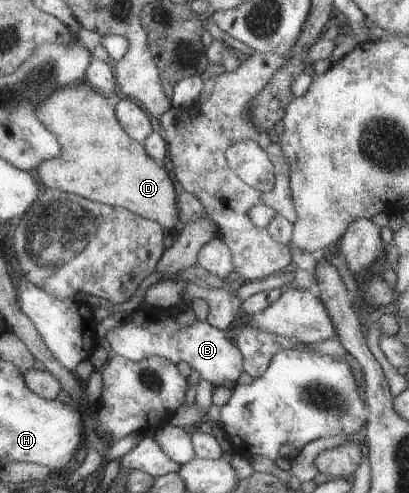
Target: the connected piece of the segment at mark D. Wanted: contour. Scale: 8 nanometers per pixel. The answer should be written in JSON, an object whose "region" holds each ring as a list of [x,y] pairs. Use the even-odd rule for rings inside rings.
{"region":[[[81,81],[57,88],[44,102],[34,107],[37,119],[57,137],[62,147],[60,156],[41,162],[36,167],[35,177],[43,188],[125,208],[173,231],[181,225],[177,185],[171,181],[165,167],[149,157],[143,144],[125,133],[107,98]]]}

